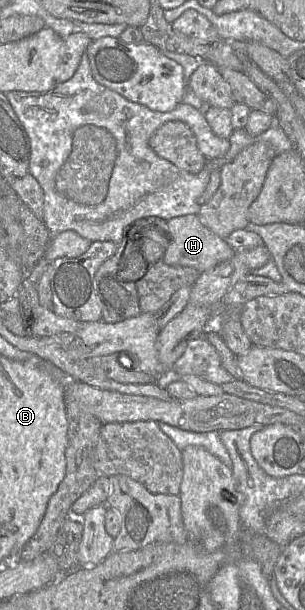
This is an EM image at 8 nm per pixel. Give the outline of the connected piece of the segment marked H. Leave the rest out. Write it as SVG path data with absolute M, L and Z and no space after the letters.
M187 214L167 220L169 240L163 261L170 266L193 267L200 273L233 257L235 250L224 239L204 226L198 214Z

